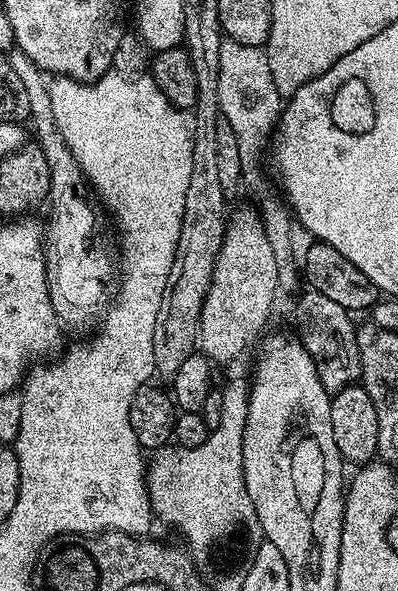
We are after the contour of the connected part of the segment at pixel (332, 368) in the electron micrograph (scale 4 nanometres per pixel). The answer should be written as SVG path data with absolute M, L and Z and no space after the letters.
M314 290L306 291L298 293L299 301L295 304L297 335L313 358L325 390L334 394L360 379L361 358L355 341L356 325L351 324L352 313L343 308L341 302L333 302L333 298L325 298L325 294Z

